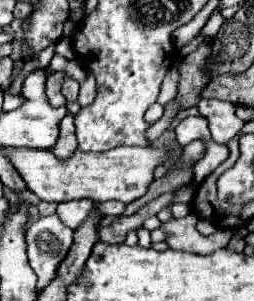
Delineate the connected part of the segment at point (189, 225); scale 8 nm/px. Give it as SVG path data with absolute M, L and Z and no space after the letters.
M190 213L182 219L170 219L162 223L162 229L166 231L166 243L170 245L170 249L188 251L196 255L210 255L228 245L228 241L232 239L230 231L218 229L214 235L204 237L196 231L198 219L200 217L196 217L196 213Z

